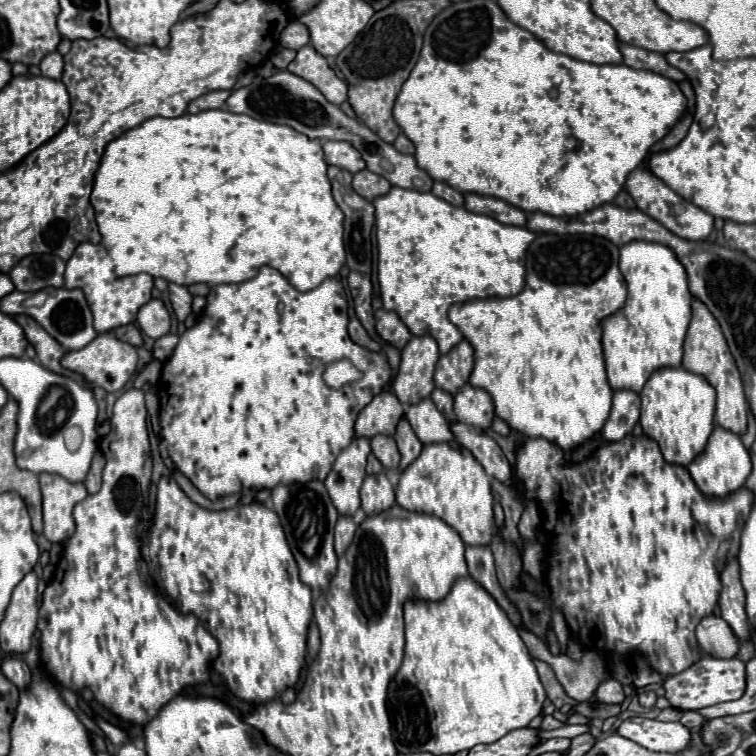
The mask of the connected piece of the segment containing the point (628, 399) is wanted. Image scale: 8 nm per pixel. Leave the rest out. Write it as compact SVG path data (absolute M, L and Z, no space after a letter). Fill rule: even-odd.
M627 389L615 391L613 395L613 407L611 415L601 431L603 441L621 441L625 435L629 435L639 421L639 395Z

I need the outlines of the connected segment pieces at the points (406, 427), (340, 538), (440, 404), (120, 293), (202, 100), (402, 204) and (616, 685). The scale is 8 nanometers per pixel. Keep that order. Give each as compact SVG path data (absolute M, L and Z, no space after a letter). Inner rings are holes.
M403 417L401 423L397 425L397 433L395 433L395 441L397 441L397 447L399 447L399 453L401 453L401 463L397 467L397 473L405 471L405 467L415 461L423 449L423 443L417 439L417 435L413 433L409 421Z
M341 515L335 525L335 551L337 555L345 553L349 541L353 541L353 535L357 531L357 523L349 515Z
M435 389L431 393L431 399L433 403L437 405L437 409L445 415L445 417L453 417L453 395L441 391L441 389Z
M81 243L75 249L73 257L67 261L67 271L65 271L65 287L67 289L81 287L85 291L87 303L93 311L93 325L97 333L107 333L113 331L115 327L133 323L139 307L143 307L151 299L151 289L153 289L153 277L147 273L117 279L113 271L107 271L107 257L109 255L103 245Z
M209 91L201 97L197 97L195 101L189 103L189 113L199 113L205 109L221 109L225 105L225 101L229 99L231 91Z
M393 187L385 197L377 197L373 199L375 205L375 217L377 217L377 249L379 249L379 263L377 263L377 271L379 271L379 285L381 285L381 299L383 299L383 307L387 311L395 311L401 321L407 325L407 329L413 335L429 335L437 341L439 345L439 353L445 355L449 353L461 339L461 331L449 321L447 311L453 303L463 303L469 299L491 299L491 297L513 297L519 295L525 287L525 253L529 243L535 239L535 233L529 233L525 227L513 227L513 225L503 225L493 217L487 215L479 215L473 211L467 211L465 207L455 207L439 197L435 197L433 193L421 193L421 191L413 191L413 189L401 189L401 187Z
M613 677L605 679L603 683L599 683L595 695L597 695L597 699L601 703L607 703L607 705L611 705L611 703L623 703L625 701L623 685L617 679L613 679Z

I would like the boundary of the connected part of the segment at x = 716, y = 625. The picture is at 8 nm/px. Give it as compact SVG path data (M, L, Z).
M717 615L703 617L695 633L697 633L699 647L711 657L727 659L727 657L735 657L735 653L739 651L737 637L729 629L729 625Z

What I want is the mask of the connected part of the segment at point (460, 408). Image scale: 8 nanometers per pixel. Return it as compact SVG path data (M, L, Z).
M463 385L455 395L455 417L471 427L489 429L495 419L495 405L485 389Z

